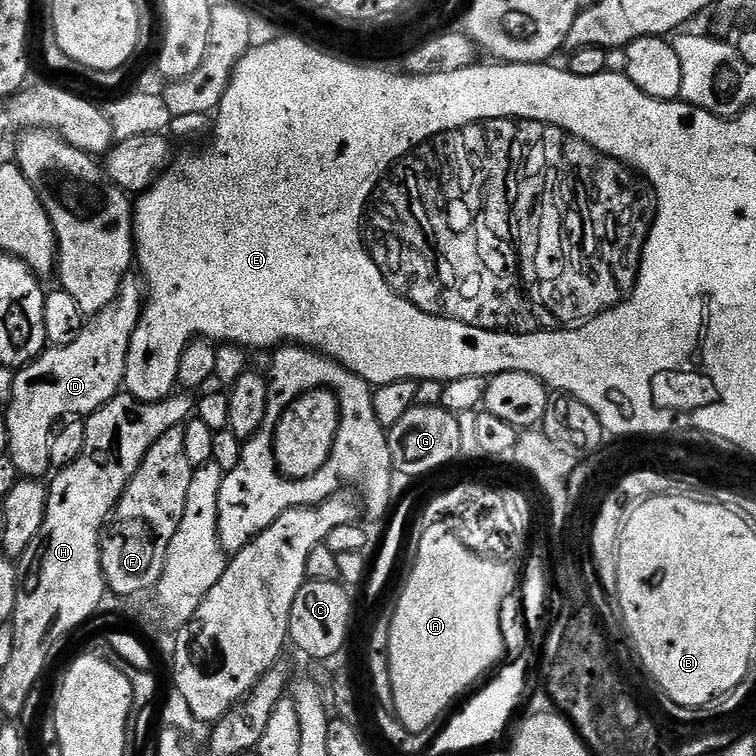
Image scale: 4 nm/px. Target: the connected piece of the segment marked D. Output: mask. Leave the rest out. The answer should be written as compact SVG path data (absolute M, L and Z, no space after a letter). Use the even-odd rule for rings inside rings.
M136 274L128 275L122 282L120 293L114 303L91 317L85 323L82 334L78 334L78 338L74 338L70 346L45 347L37 360L32 360L16 372L12 397L6 406L6 455L14 462L21 477L47 477L50 472L48 455L57 425L69 418L91 416L124 388L124 371L130 338L138 326L145 299L146 288L141 277Z

